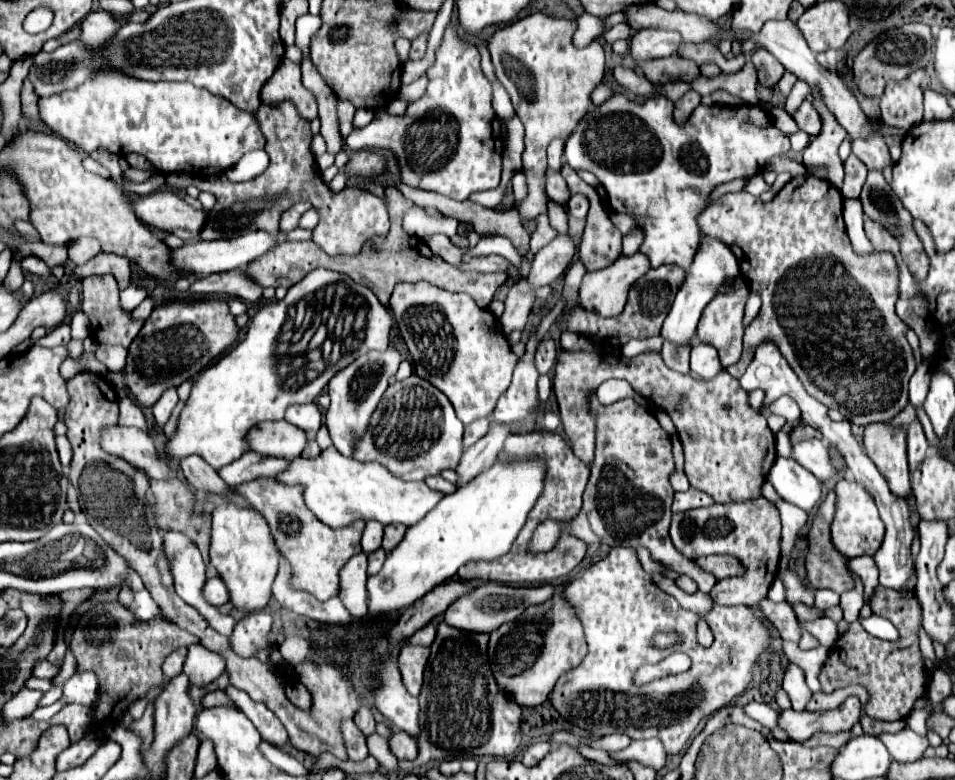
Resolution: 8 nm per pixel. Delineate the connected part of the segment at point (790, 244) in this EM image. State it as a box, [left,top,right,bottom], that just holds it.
[698,175,914,425]

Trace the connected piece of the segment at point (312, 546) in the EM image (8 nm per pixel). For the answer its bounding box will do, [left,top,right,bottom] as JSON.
[236,477,364,601]

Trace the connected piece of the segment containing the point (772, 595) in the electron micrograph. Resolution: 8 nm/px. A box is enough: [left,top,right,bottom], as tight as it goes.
[766,575,784,603]

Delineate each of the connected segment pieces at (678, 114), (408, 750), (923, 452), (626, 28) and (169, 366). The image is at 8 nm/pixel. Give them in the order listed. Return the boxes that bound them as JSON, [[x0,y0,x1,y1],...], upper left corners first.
[[674,91,700,123],[388,731,418,759],[908,421,930,471],[603,23,630,45],[108,299,240,407]]

